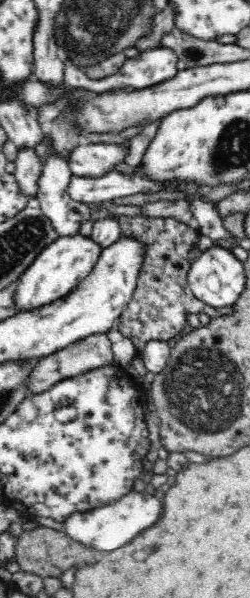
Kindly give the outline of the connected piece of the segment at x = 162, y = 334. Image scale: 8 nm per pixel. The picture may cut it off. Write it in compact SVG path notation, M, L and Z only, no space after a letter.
M121 214L113 217L121 228L120 239L128 237L144 245L135 291L118 317L115 328L129 339L139 339L143 343L178 339L185 329L187 317L199 315L205 309L205 304L193 295L188 282L191 253L201 234L174 218L147 215L133 218Z

